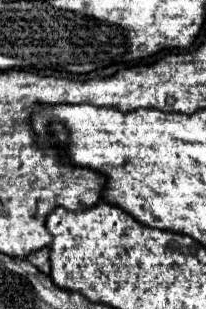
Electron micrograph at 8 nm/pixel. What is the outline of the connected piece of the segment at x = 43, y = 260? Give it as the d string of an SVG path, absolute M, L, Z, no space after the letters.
M43 247L43 249L27 255L27 261L29 261L31 265L35 265L39 271L49 273L49 271L51 271L51 265L49 265L49 247Z

